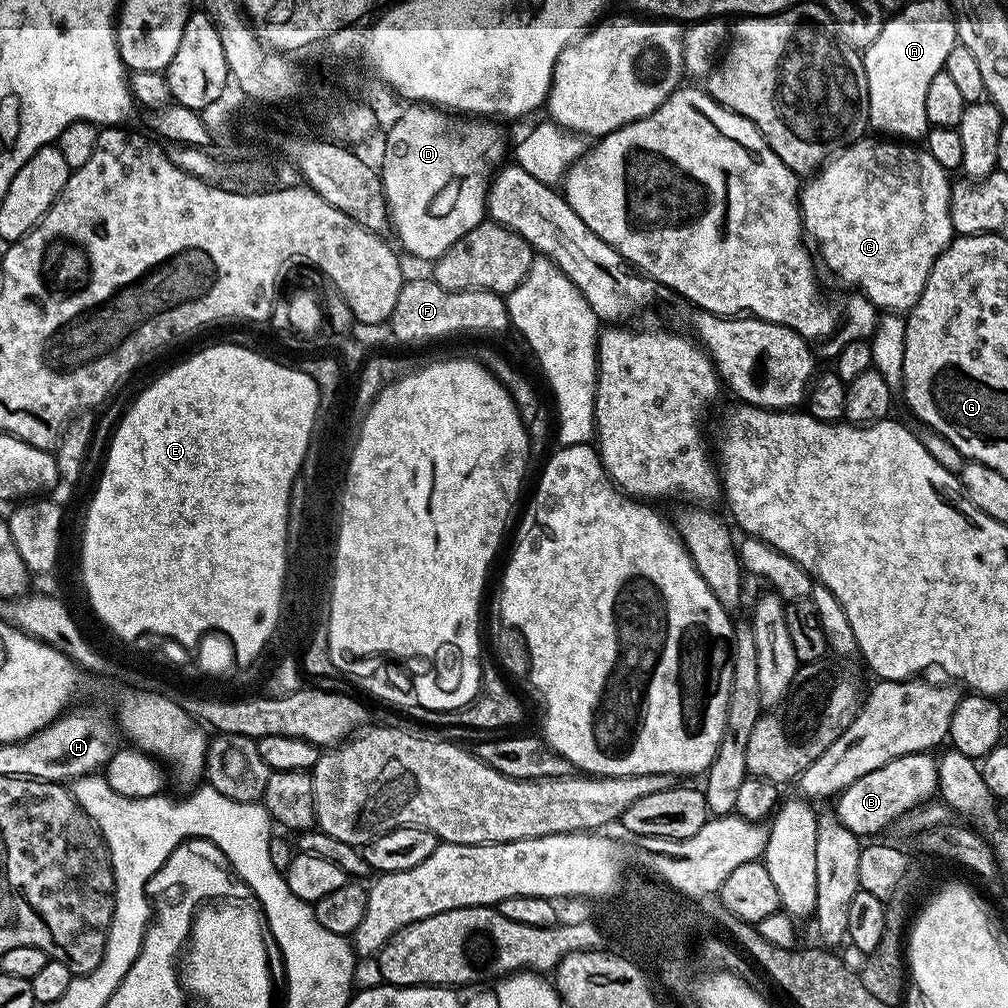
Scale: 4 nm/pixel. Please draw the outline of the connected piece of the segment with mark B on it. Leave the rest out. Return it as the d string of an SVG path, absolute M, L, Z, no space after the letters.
M927 752L906 754L902 758L894 758L894 762L886 762L882 770L874 770L874 774L858 778L854 786L839 794L835 801L837 804L834 805L836 817L861 838L868 838L871 832L876 832L879 828L887 829L893 820L905 816L911 808L919 808L937 795L937 763L937 757Z

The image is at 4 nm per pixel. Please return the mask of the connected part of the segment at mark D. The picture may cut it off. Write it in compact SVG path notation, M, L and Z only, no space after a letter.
M421 104L408 106L397 118L384 140L384 157L378 163L380 181L388 207L391 231L400 239L399 247L417 256L420 260L435 262L462 234L474 230L486 219L488 185L497 168L505 163L510 144L504 141L504 132L499 123L488 118L465 118L443 108Z

